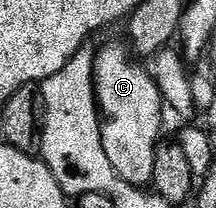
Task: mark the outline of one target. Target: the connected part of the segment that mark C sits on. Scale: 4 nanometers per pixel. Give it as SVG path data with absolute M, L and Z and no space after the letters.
M124 42L121 43L102 46L95 61L93 88L97 111L101 114L103 149L107 152L107 161L111 161L111 169L115 169L123 181L132 187L148 188L153 182L155 153L162 138L163 100L156 81L150 75L150 68L138 62L134 52Z

